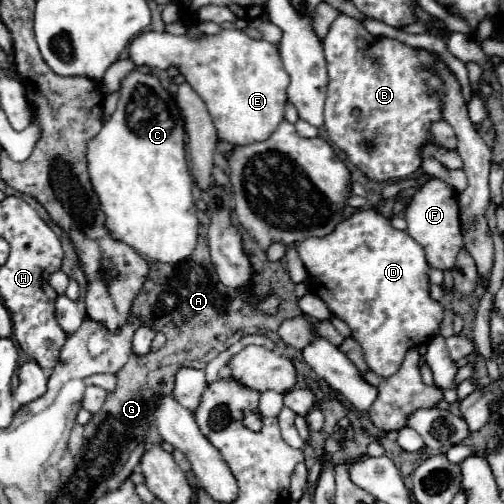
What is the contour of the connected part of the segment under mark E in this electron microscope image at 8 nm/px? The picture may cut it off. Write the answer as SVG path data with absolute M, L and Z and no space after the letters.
M236 28L220 30L214 36L202 34L198 38L190 34L174 36L168 32L144 32L130 42L128 50L130 50L130 58L138 66L148 66L154 70L166 70L170 66L176 66L180 74L186 78L186 82L194 88L194 92L198 92L198 96L202 96L202 100L206 102L206 108L214 120L218 138L222 142L228 142L234 146L262 142L276 130L276 126L284 118L286 88L288 88L290 79L280 60L278 48L266 40L254 40L246 32L236 30Z

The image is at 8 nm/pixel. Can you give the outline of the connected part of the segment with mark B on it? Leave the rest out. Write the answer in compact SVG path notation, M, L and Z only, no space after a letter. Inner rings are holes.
M340 14L330 26L324 38L324 56L328 62L324 126L330 140L374 182L414 174L422 164L418 146L430 138L430 124L442 118L436 94L442 82L426 68L432 56L398 40L376 38L346 14ZM352 108L360 108L360 118L352 116ZM370 138L376 140L376 148L368 148L366 140Z

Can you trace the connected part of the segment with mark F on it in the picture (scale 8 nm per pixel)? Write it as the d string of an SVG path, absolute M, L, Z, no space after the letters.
M430 178L408 200L404 218L408 222L406 232L426 250L426 260L428 260L430 268L438 268L442 272L452 270L454 268L454 260L458 256L458 250L464 248L456 192L446 182L442 182L438 178Z

